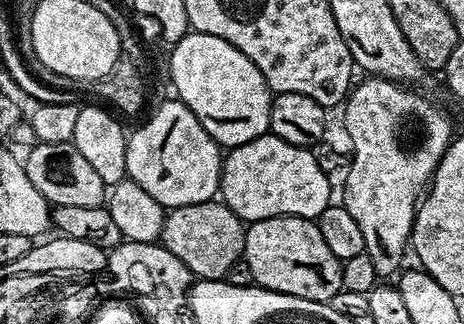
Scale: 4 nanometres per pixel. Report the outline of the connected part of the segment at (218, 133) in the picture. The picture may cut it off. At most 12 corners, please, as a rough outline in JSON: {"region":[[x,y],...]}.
{"region":[[189,31],[175,96],[221,147],[269,132],[273,94],[238,47]]}

